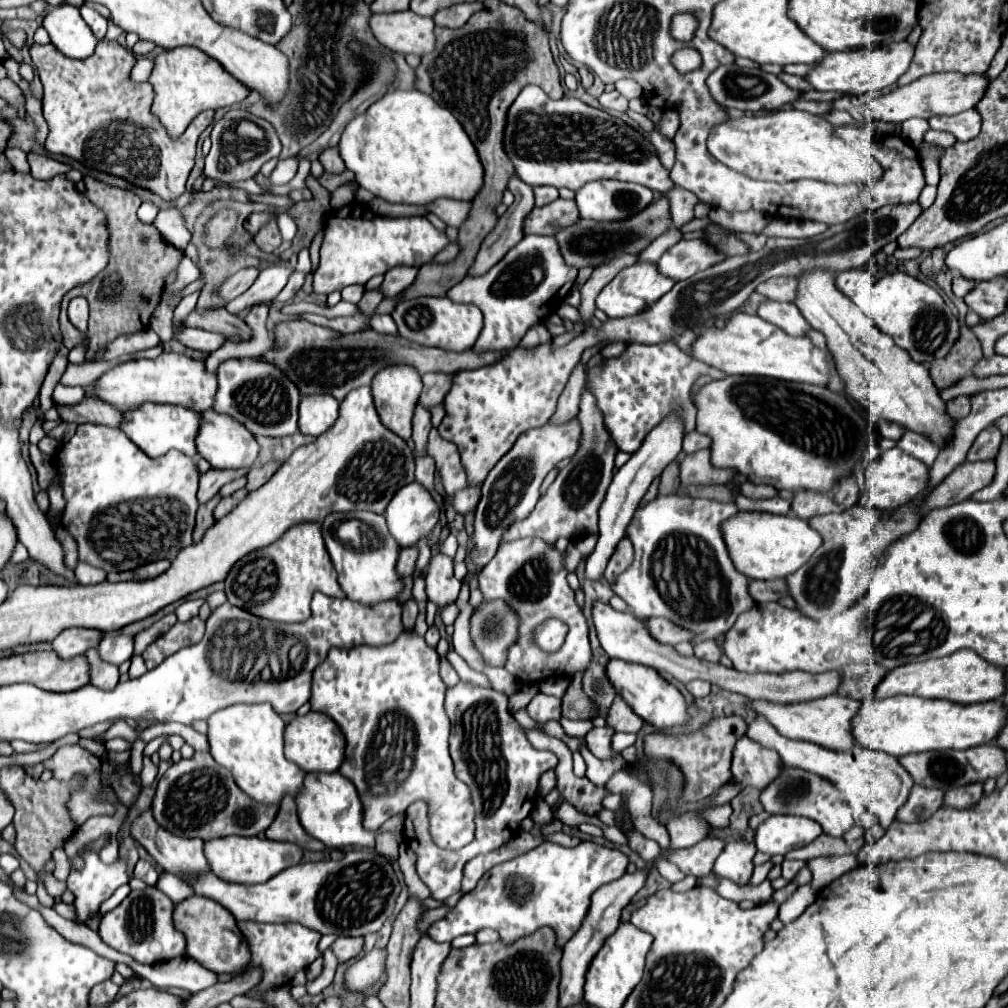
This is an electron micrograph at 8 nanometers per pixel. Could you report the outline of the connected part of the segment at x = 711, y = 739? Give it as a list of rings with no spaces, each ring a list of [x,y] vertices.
[[[738,715],[732,717],[720,717],[712,719],[708,727],[692,733],[692,735],[664,735],[664,733],[652,733],[644,739],[644,751],[654,759],[670,759],[676,765],[680,765],[686,787],[682,801],[700,801],[708,799],[712,793],[716,793],[724,783],[730,781],[730,765],[732,765],[732,751],[740,737],[746,735],[746,721]]]

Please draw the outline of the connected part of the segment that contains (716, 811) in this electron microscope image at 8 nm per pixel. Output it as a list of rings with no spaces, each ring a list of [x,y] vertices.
[[[726,803],[726,805],[716,805],[716,807],[706,807],[702,811],[702,817],[714,827],[726,827],[730,813],[732,813],[732,807],[730,803]]]

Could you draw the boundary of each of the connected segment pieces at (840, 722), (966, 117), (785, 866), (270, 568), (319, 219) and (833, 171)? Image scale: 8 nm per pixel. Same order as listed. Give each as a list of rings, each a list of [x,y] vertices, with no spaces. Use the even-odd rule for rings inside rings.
[[[836,693],[806,701],[806,703],[796,703],[796,705],[768,705],[768,703],[752,703],[752,711],[762,713],[776,729],[788,739],[802,739],[810,741],[816,745],[822,745],[832,751],[850,751],[854,749],[856,737],[852,735],[852,719],[860,711],[860,701],[850,699],[850,697],[840,697]]]
[[[968,109],[952,117],[932,117],[928,119],[928,125],[938,131],[954,133],[958,141],[968,141],[968,139],[978,137],[980,127],[982,127],[982,117],[976,109]]]
[[[784,861],[784,863],[782,863],[782,877],[784,877],[786,881],[792,881],[794,875],[796,875],[804,865],[806,865],[806,861]]]
[[[320,523],[292,527],[276,545],[268,545],[240,559],[226,577],[228,603],[268,621],[304,623],[310,617],[310,601],[316,591],[332,597],[346,597],[336,581],[336,571],[320,537]]]
[[[310,174],[306,178],[306,186],[312,191],[314,199],[300,201],[288,211],[298,225],[298,233],[296,233],[288,253],[281,257],[285,261],[291,258],[292,253],[298,253],[302,247],[308,247],[312,243],[314,235],[320,231],[324,219],[330,213],[330,193]]]
[[[782,109],[768,115],[744,115],[714,125],[708,135],[708,151],[734,171],[762,181],[796,181],[818,179],[828,183],[876,181],[880,165],[876,159],[866,159],[850,149],[844,141],[832,135],[832,125],[818,115],[796,109]]]

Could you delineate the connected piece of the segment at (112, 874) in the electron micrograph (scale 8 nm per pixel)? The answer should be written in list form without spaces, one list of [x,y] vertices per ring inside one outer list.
[[[102,835],[100,839],[96,841],[90,841],[84,849],[78,851],[78,857],[84,861],[84,867],[82,869],[76,869],[72,863],[70,863],[70,875],[66,879],[68,883],[68,889],[76,895],[76,901],[74,901],[74,907],[76,907],[76,913],[78,913],[78,921],[84,923],[88,919],[90,913],[98,911],[98,905],[108,899],[120,885],[128,883],[130,877],[128,877],[128,859],[124,857],[118,857],[114,863],[104,863],[100,859],[100,851],[108,845],[108,835]]]

